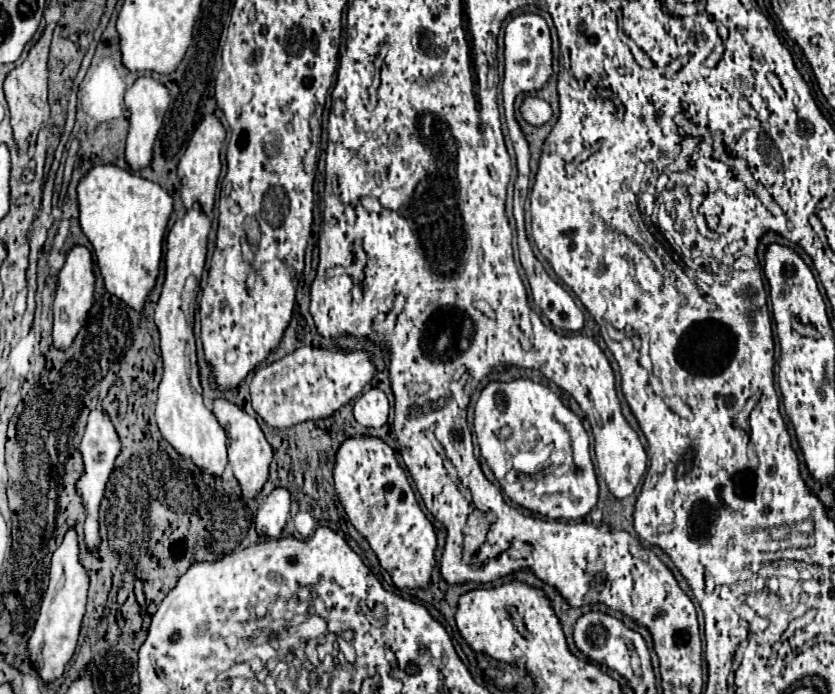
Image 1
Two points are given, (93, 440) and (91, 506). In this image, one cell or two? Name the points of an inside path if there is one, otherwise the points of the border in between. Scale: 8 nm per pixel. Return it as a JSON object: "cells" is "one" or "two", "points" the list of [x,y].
{"cells":"one","points":[[92,473]]}

